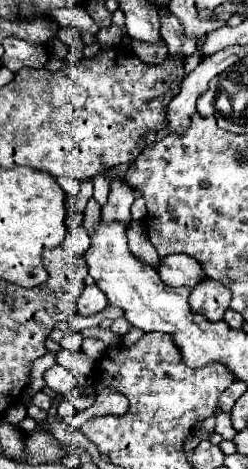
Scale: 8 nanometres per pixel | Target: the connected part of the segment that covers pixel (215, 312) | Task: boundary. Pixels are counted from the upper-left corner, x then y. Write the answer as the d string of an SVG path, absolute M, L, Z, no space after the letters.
M205 279L191 291L191 311L203 315L207 321L215 323L223 319L225 309L229 307L231 291L213 279Z

